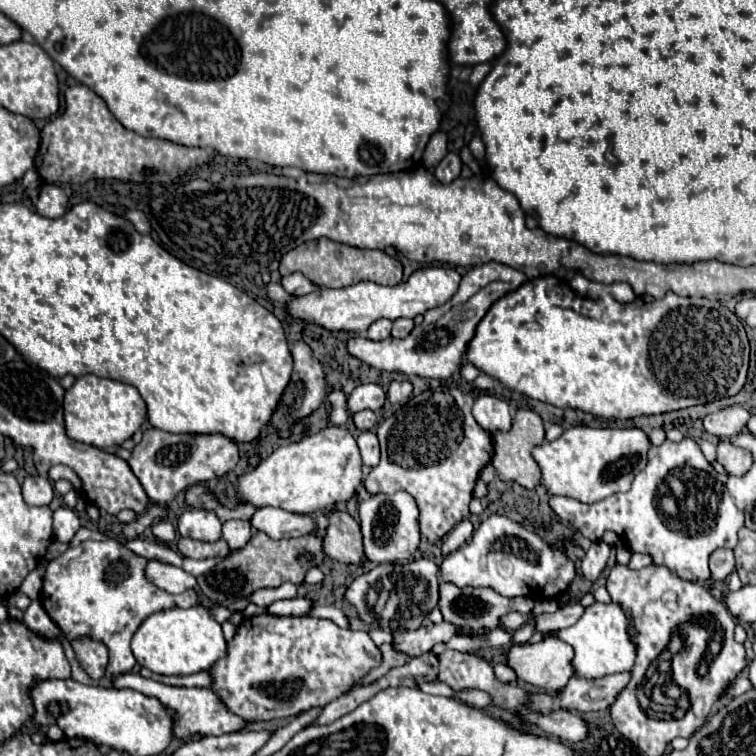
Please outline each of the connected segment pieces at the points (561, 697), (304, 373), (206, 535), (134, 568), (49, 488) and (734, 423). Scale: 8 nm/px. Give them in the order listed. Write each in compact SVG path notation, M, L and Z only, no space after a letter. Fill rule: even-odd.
M630 672L610 674L596 680L572 678L572 682L568 682L568 686L556 696L532 692L530 706L532 710L542 714L554 708L574 708L578 712L604 710L616 702L618 694L628 686L630 678L632 678Z
M298 340L298 342L292 344L290 350L292 350L292 356L294 356L294 374L300 378L302 384L288 384L288 388L286 388L286 392L284 392L278 408L276 408L276 414L272 418L272 424L278 426L280 436L288 436L292 424L298 422L298 420L302 420L302 418L306 418L306 416L310 416L322 404L322 400L326 396L324 370L322 370L322 364L314 358L312 348L306 342Z
M188 510L178 520L180 536L196 538L202 542L216 542L222 538L222 522L214 512L208 510Z
M106 538L106 540L86 540L86 548L84 546L74 546L68 548L62 556L58 556L56 560L52 560L46 568L46 576L44 576L44 586L40 592L40 604L44 606L44 610L48 612L48 616L56 622L56 626L66 634L66 642L64 642L64 652L66 658L72 666L72 678L76 678L78 682L84 684L94 684L94 686L112 686L112 678L130 672L136 666L136 658L130 650L130 638L134 636L136 628L140 626L140 622L148 616L154 614L156 610L166 610L172 606L194 606L198 602L198 596L194 590L186 590L178 596L168 594L160 588L156 588L148 578L146 578L146 564L148 560L144 556L134 554L132 550L128 550L124 546L124 542L116 540L116 538ZM74 634L92 634L92 638L104 642L108 646L110 652L110 662L106 668L106 678L94 682L76 662L74 662L74 650L70 648L70 642L74 638Z
M28 476L22 482L22 496L30 506L44 506L52 502L54 486L44 476Z
M732 406L714 414L708 414L704 418L706 432L718 436L718 438L730 438L734 434L740 434L750 418L750 412L742 406Z

